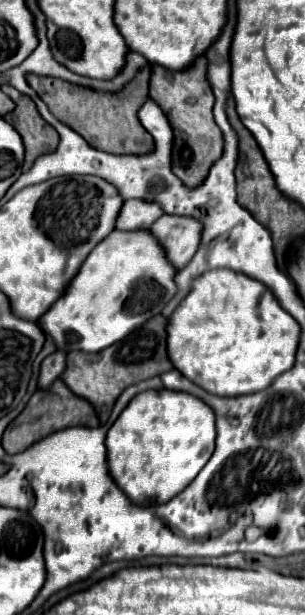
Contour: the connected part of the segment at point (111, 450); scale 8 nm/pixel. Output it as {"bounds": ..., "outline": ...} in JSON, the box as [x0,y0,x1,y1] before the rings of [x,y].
{"bounds":[106,389,214,505],"outline":[[[160,389],[160,393],[142,391],[132,397],[132,401],[126,405],[126,409],[120,413],[120,417],[114,421],[106,435],[110,477],[136,505],[148,505],[156,499],[160,499],[160,503],[166,503],[178,493],[182,493],[208,463],[214,451],[214,437],[214,411],[194,395],[168,389]]]}

